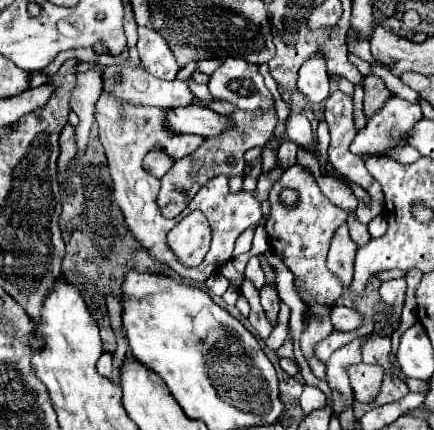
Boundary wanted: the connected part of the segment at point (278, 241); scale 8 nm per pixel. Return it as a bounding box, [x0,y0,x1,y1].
[265,164,347,308]

